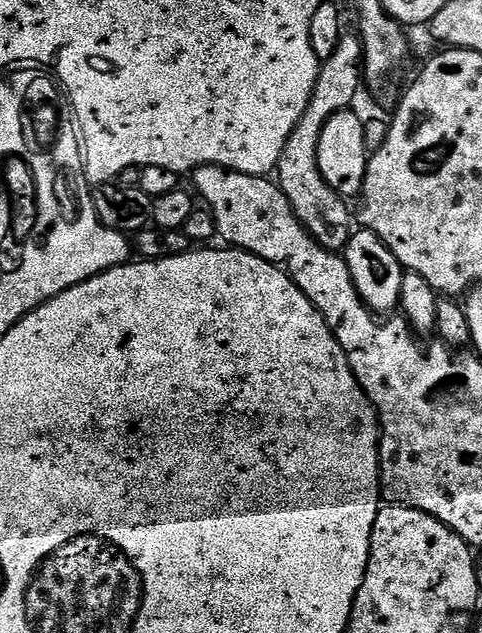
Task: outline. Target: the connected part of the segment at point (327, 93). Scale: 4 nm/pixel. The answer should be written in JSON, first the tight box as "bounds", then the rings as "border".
{"bounds":[275,35,363,250],"border":[[[356,35],[342,36],[339,47],[335,47],[335,55],[331,59],[320,62],[317,70],[317,82],[311,91],[311,99],[307,103],[307,111],[295,123],[295,131],[287,135],[287,143],[283,147],[283,155],[279,155],[279,163],[275,170],[275,180],[281,186],[283,195],[287,195],[287,203],[291,203],[291,211],[301,220],[302,227],[313,236],[325,249],[344,250],[345,244],[355,232],[355,221],[346,198],[340,197],[323,179],[319,171],[319,135],[323,135],[323,127],[327,119],[337,113],[346,112],[349,105],[363,89],[363,54],[361,38]]]}

